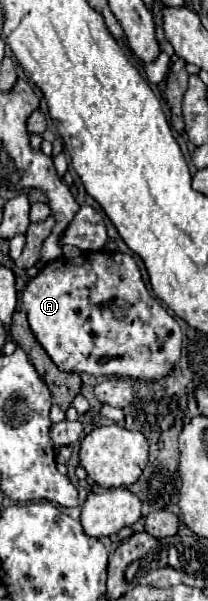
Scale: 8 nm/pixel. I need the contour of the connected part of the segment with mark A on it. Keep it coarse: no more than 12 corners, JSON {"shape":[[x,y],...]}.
{"shape":[[128,254],[46,264],[20,292],[64,372],[154,380],[182,330]]}

